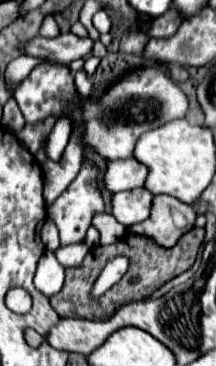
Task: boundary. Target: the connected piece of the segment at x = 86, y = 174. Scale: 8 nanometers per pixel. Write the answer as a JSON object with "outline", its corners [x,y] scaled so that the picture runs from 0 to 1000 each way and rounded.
{"outline":[[[389,432],[361,481],[287,525],[287,536],[222,568],[222,590],[259,607],[259,617],[278,628],[278,667],[287,672],[380,667],[389,650],[398,650],[398,628],[426,612],[426,596],[444,585],[472,585],[491,574],[481,541],[472,541],[472,525],[463,525],[463,508],[454,508],[454,470],[463,470],[454,454],[435,454],[435,443],[417,443],[407,432]]]}

